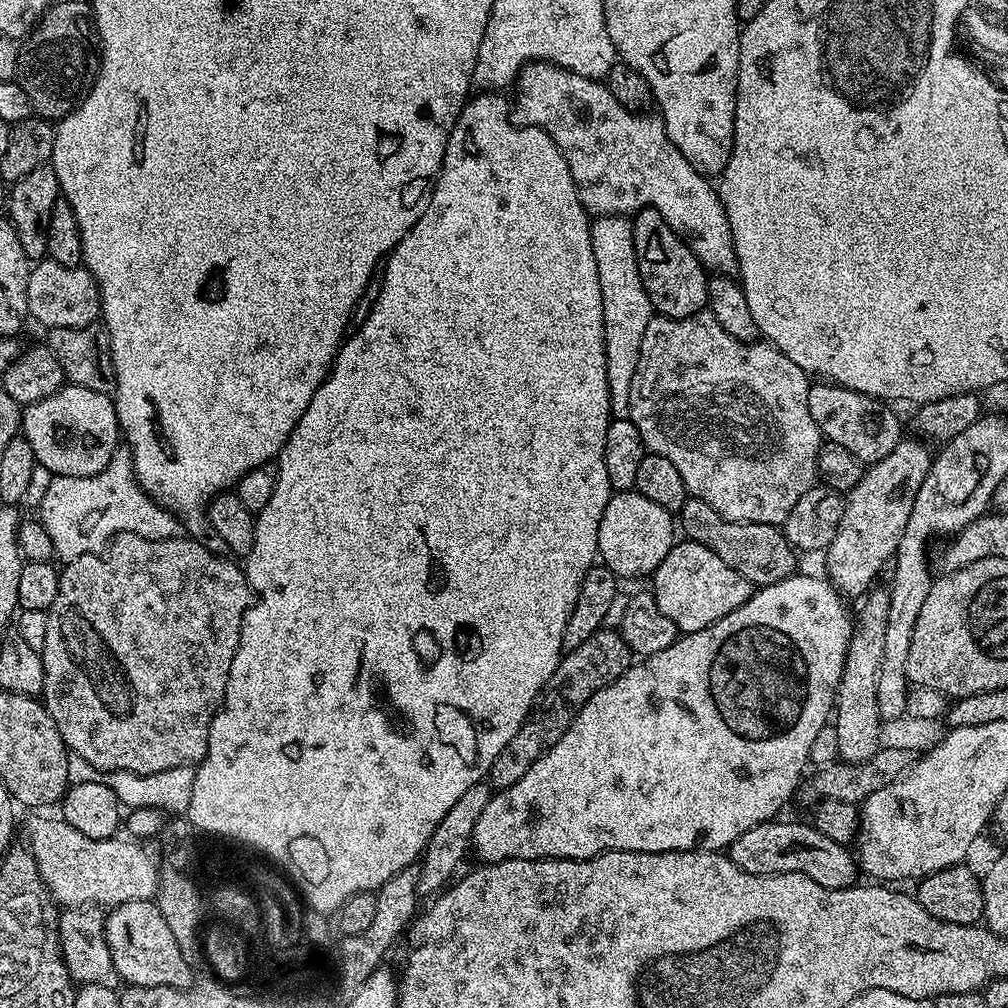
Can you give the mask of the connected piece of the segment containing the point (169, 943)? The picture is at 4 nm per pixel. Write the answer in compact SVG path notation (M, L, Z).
M131 900L115 905L104 917L104 937L110 946L110 958L114 958L114 970L118 970L125 985L193 987L193 965L182 958L174 933L166 926L162 910L152 900Z

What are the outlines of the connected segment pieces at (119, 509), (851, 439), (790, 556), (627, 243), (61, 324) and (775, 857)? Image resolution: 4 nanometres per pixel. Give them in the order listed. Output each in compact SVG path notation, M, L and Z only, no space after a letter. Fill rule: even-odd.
M117 447L106 470L90 478L52 476L40 496L38 518L54 542L54 550L61 561L77 560L91 552L99 553L113 536L123 532L142 534L142 538L164 540L164 520L171 512L148 497L136 480L132 465L132 449Z
M816 383L808 389L810 418L814 418L821 437L827 443L850 450L850 454L854 454L854 458L864 466L877 464L882 458L886 458L886 454L890 454L890 450L894 450L894 446L900 444L900 420L888 409L891 407L885 401L858 390L843 388L840 384Z
M689 498L678 513L678 528L690 540L696 540L706 550L714 550L726 566L738 570L742 578L746 578L754 586L763 586L782 582L787 576L797 571L797 549L785 538L783 531L775 524L743 524L722 518L714 506L706 502Z
M597 216L591 221L594 262L598 266L598 286L602 286L602 318L606 346L606 378L610 390L610 410L617 420L627 420L630 386L638 370L642 334L652 321L654 309L638 274L638 254L634 250L634 230L628 216Z
M50 259L35 261L28 269L26 282L28 315L34 321L45 324L45 329L84 328L101 319L100 286L91 272L81 266L62 266L62 262Z
M777 818L754 826L746 830L746 834L734 838L726 855L732 859L734 866L755 876L797 872L827 888L851 888L857 883L858 861L855 855L845 845L834 842L834 838L826 838L826 834L808 822L787 824L784 818Z

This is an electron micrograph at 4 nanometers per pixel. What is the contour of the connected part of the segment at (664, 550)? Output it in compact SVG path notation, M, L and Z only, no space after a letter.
M635 490L617 492L608 500L599 522L597 553L603 565L618 578L647 577L666 558L676 542L674 534L675 519L664 507Z

